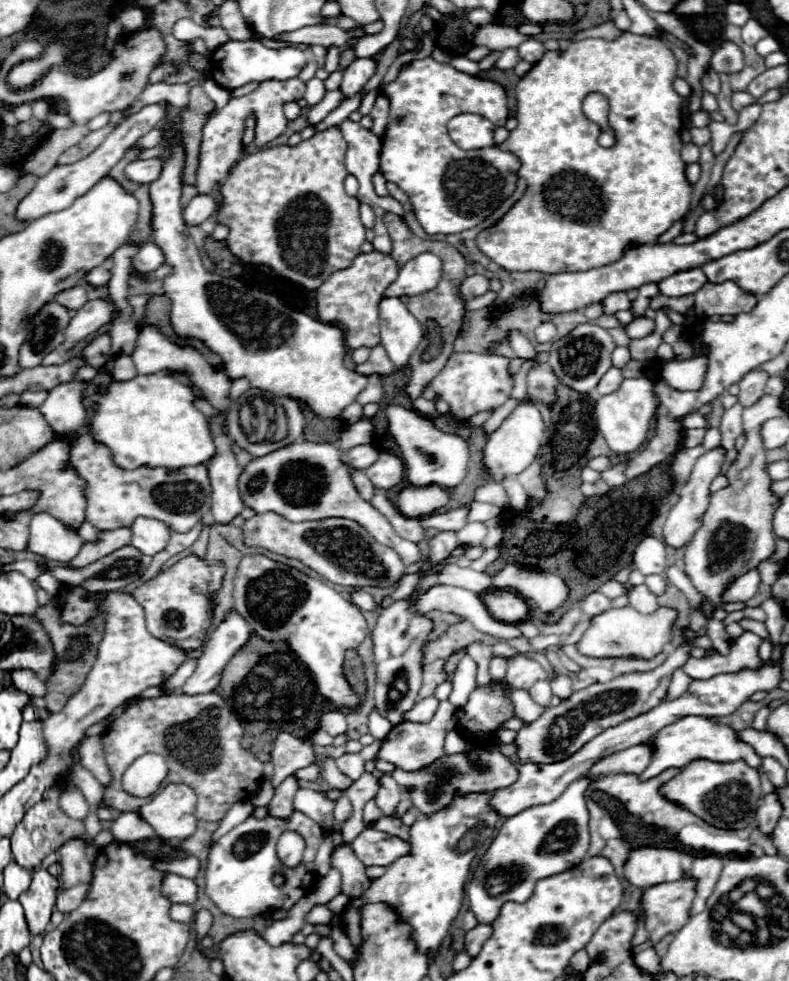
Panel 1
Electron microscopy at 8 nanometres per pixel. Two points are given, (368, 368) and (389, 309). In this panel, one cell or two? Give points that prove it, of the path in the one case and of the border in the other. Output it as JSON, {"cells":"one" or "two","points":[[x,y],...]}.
{"cells":"two","points":[[380,344],[384,346],[384,349],[386,350],[386,353],[388,354],[390,361],[392,361],[392,363],[395,365],[395,370]]}

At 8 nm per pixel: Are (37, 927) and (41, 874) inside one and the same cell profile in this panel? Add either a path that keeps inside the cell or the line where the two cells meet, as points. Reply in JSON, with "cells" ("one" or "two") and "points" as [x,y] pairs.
{"cells":"one","points":[[39,925],[46,885]]}

